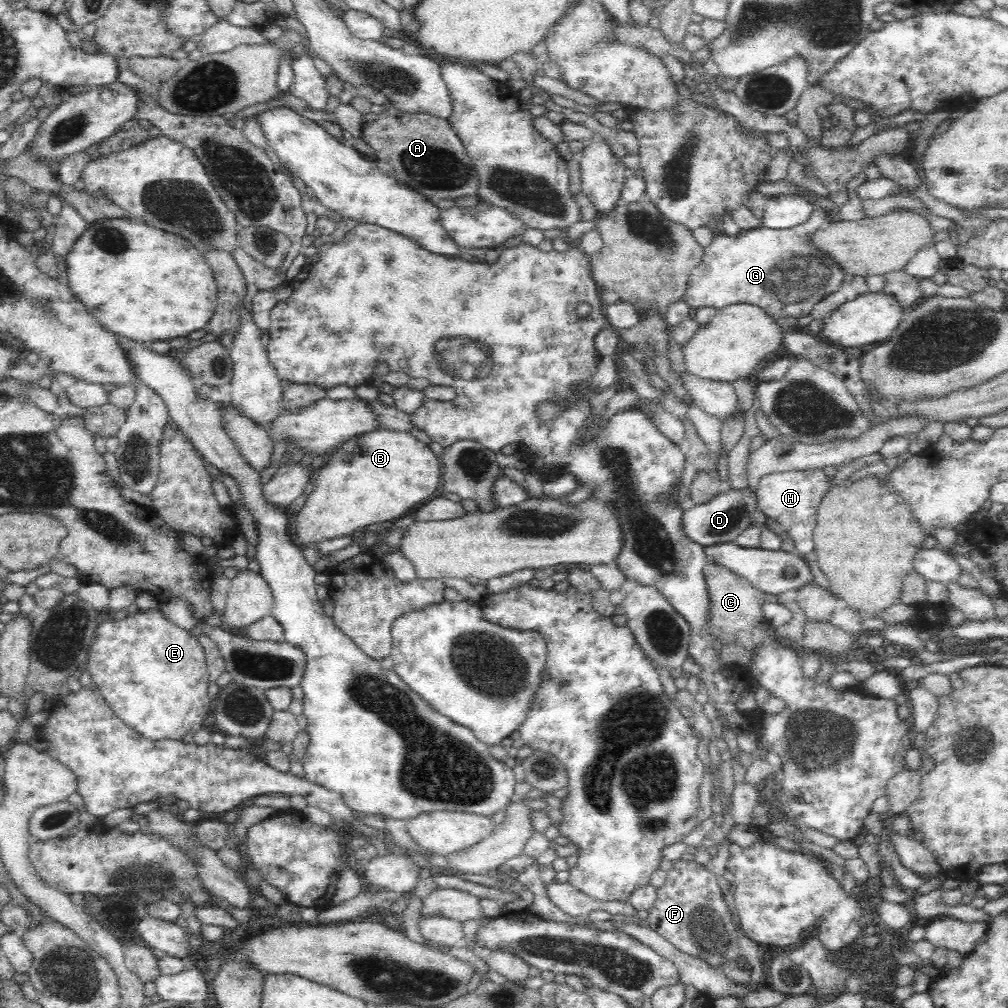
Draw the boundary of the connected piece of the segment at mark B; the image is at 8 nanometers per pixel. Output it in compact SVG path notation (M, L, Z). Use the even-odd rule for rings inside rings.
M378 428L375 431L368 432L359 437L355 437L352 440L343 442L330 456L328 456L328 458L326 458L324 466L320 469L318 476L316 476L316 480L313 482L313 490L311 490L310 494L306 496L304 505L295 515L291 516L289 526L290 535L292 535L292 539L294 539L294 542L298 546L304 548L306 546L317 546L318 543L323 543L328 539L352 536L356 530L376 528L380 523L392 522L405 514L408 514L408 512L412 512L412 510L416 508L416 504L419 502L423 503L425 498L437 495L440 489L440 480L441 463L439 462L439 457L434 455L427 444L422 443L408 432L398 432Z

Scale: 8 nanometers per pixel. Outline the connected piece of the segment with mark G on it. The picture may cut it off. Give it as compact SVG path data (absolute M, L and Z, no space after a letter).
M816 206L806 222L792 228L774 230L762 226L742 231L738 236L715 233L710 244L704 247L700 264L697 264L690 273L687 289L683 295L684 303L694 308L709 306L716 310L731 304L753 304L763 308L768 316L775 319L780 317L798 319L801 316L808 316L815 304L838 292L844 283L844 268L836 260L829 258L824 251L819 250L811 240L812 235L836 222L832 213L837 212Z

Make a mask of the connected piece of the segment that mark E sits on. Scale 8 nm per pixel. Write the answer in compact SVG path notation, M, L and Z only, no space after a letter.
M160 609L157 610L139 610L135 614L127 615L122 619L106 618L102 620L96 626L94 630L94 638L92 638L92 644L88 648L88 656L86 658L86 663L82 667L86 670L92 678L93 688L100 691L100 696L106 699L106 704L112 709L116 718L122 720L122 723L128 728L132 729L134 732L142 735L145 739L159 741L159 740L182 740L186 734L194 734L200 729L205 728L204 719L211 712L211 706L213 704L208 697L208 685L210 681L208 680L208 669L206 666L206 654L204 653L204 647L198 638L190 633L189 629L180 627L176 623L172 622L169 618L163 614Z

